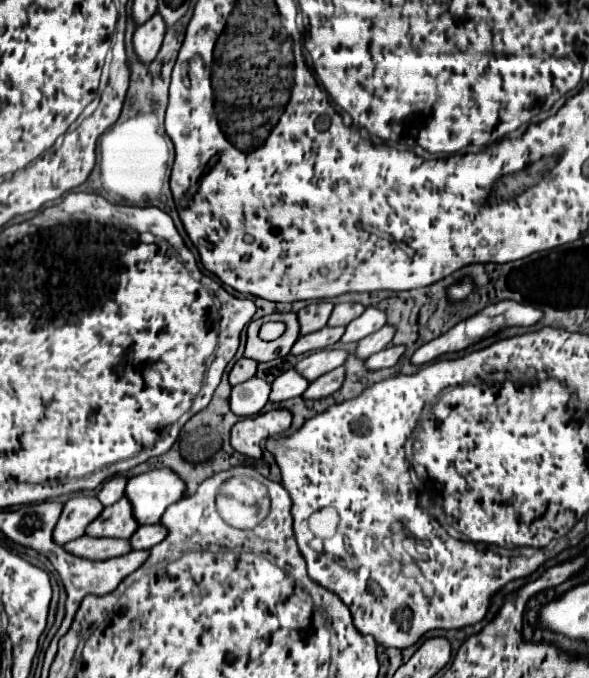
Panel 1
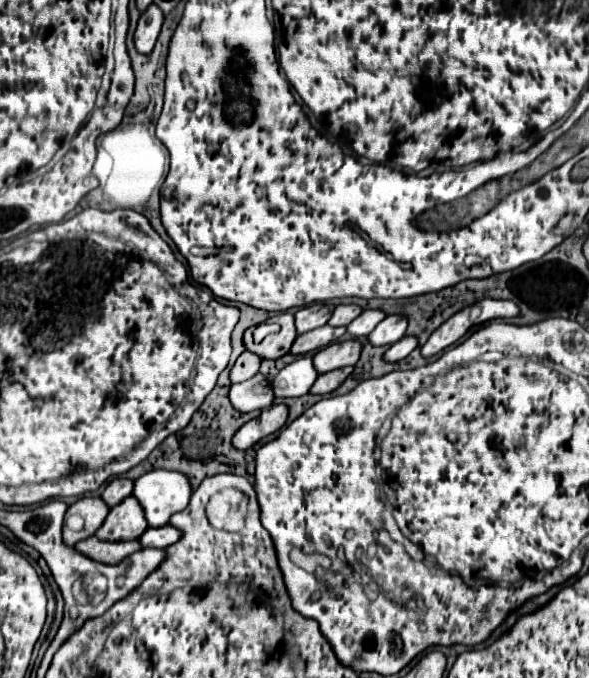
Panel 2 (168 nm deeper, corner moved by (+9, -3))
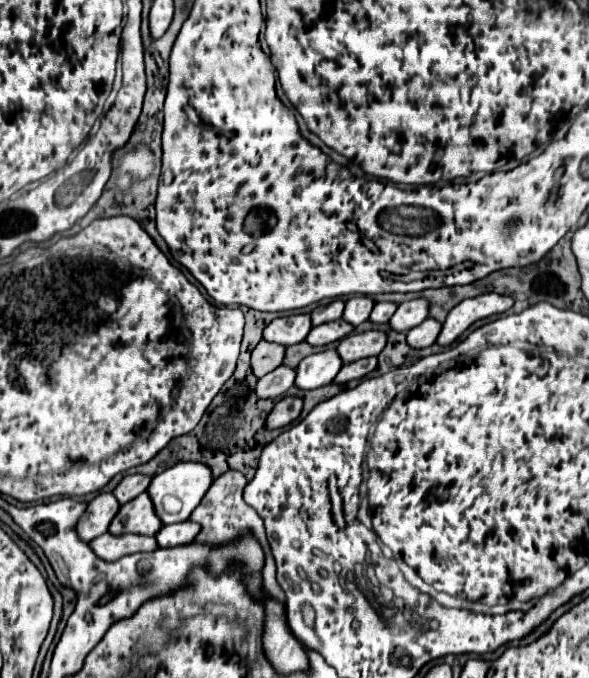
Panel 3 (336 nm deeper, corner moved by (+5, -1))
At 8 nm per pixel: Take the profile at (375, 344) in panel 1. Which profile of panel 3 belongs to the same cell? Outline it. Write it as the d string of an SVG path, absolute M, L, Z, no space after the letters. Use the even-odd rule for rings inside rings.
M409 300L399 304L397 312L391 316L389 326L395 332L409 332L417 324L421 324L427 318L427 300Z

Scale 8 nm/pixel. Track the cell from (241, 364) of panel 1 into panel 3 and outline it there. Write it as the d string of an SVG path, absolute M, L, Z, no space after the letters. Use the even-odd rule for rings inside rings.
M259 342L255 346L255 350L251 352L251 370L257 378L265 376L267 372L275 370L277 366L281 366L285 356L285 348L279 344L267 344L267 342Z

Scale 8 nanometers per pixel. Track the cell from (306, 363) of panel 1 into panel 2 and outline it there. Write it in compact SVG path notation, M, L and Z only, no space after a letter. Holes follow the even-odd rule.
M349 338L349 340L341 340L341 342L335 342L335 344L321 348L313 356L313 362L315 362L317 372L325 374L325 372L331 372L337 368L355 366L355 362L361 356L361 350L363 350L361 342L355 338Z

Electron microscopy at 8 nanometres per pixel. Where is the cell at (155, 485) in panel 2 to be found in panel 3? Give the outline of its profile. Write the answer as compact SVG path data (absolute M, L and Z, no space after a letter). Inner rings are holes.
M177 462L175 466L167 468L165 472L153 476L153 480L147 488L147 494L153 500L153 506L155 506L159 520L163 524L185 522L191 516L191 512L199 506L203 494L211 486L211 480L213 480L211 470L201 462Z

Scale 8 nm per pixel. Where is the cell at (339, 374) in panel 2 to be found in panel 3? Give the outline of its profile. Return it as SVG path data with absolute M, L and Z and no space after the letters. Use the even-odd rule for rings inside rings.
M371 356L371 358L367 358L367 360L357 360L357 362L345 364L345 366L339 370L339 374L335 376L333 384L347 384L347 382L351 382L351 380L359 380L359 378L363 378L365 374L373 372L375 366L377 366L377 358L375 358L375 356Z

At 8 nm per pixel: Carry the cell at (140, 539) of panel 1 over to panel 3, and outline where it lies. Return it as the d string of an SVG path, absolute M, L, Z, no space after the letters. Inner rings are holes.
M187 520L187 522L183 522L183 524L163 526L163 528L155 534L155 540L157 540L159 548L173 548L173 546L191 544L197 534L199 534L199 524Z

